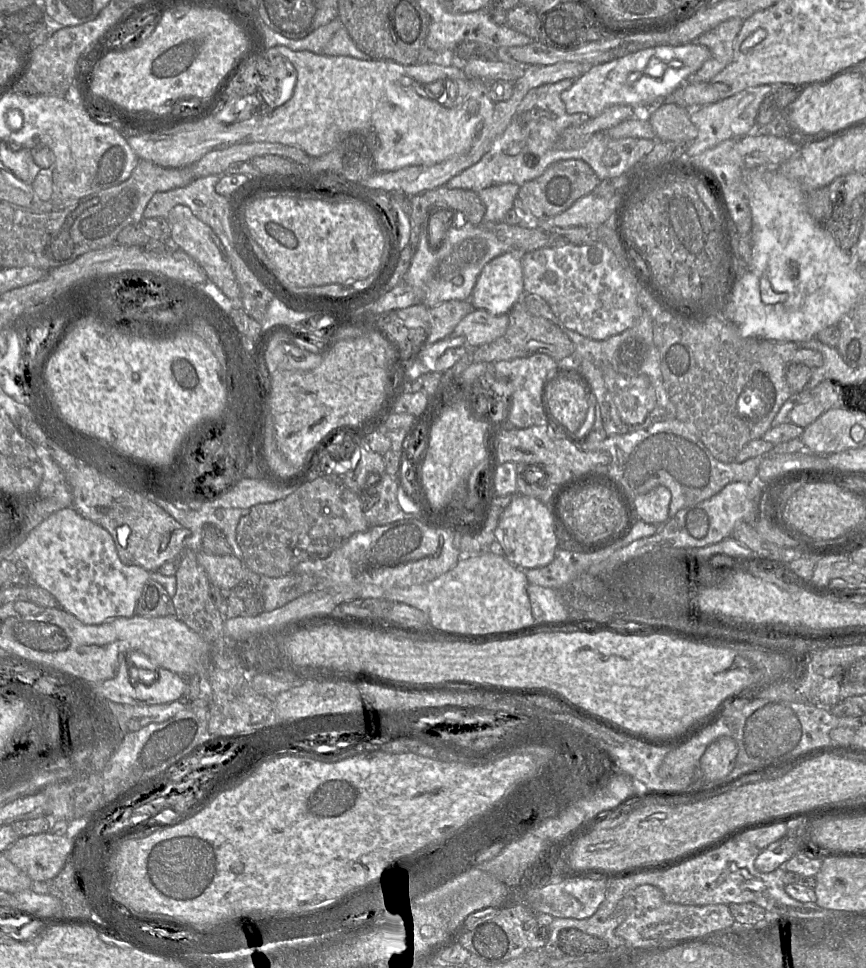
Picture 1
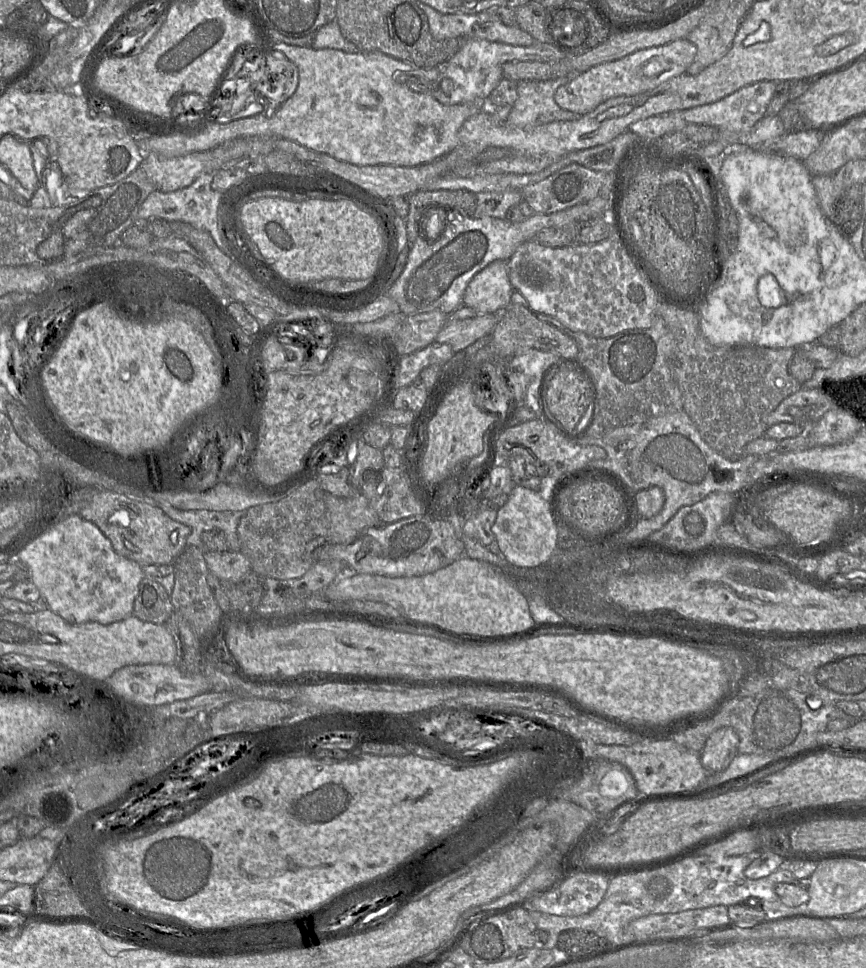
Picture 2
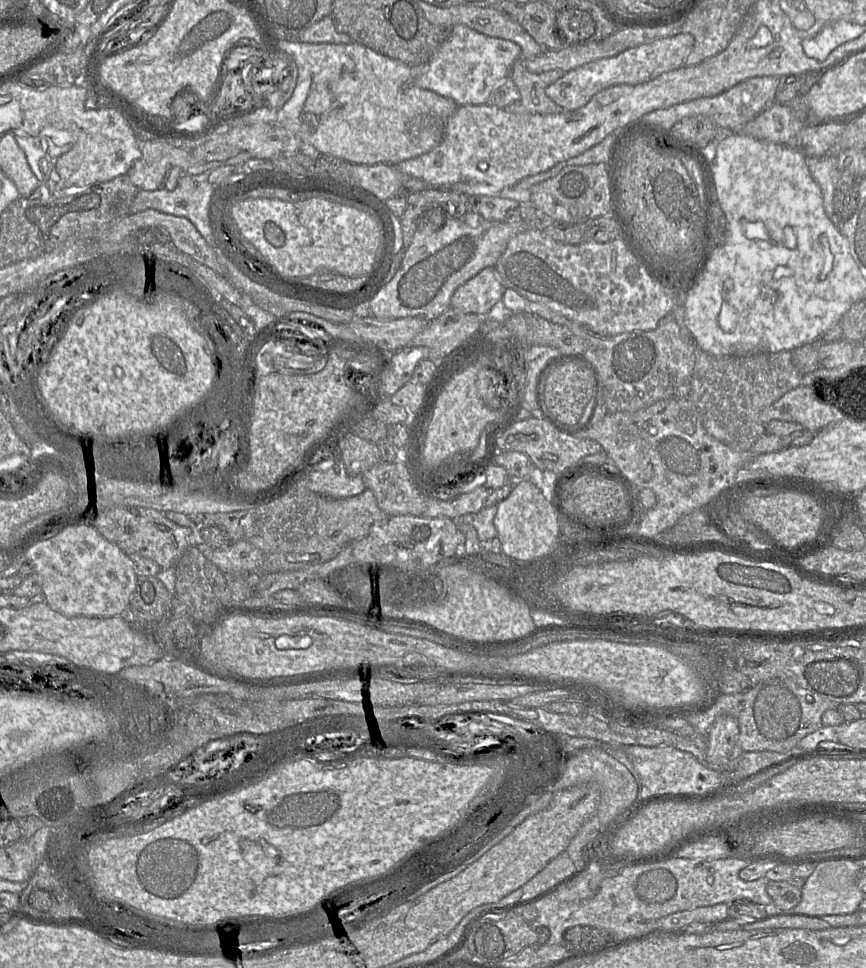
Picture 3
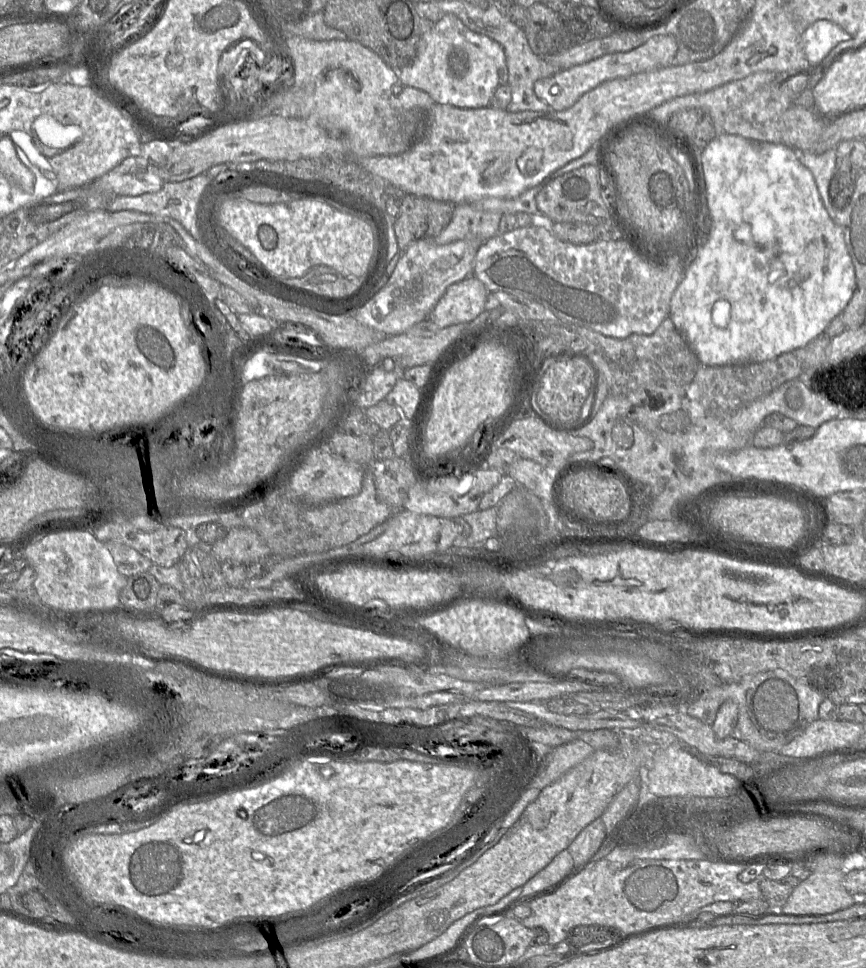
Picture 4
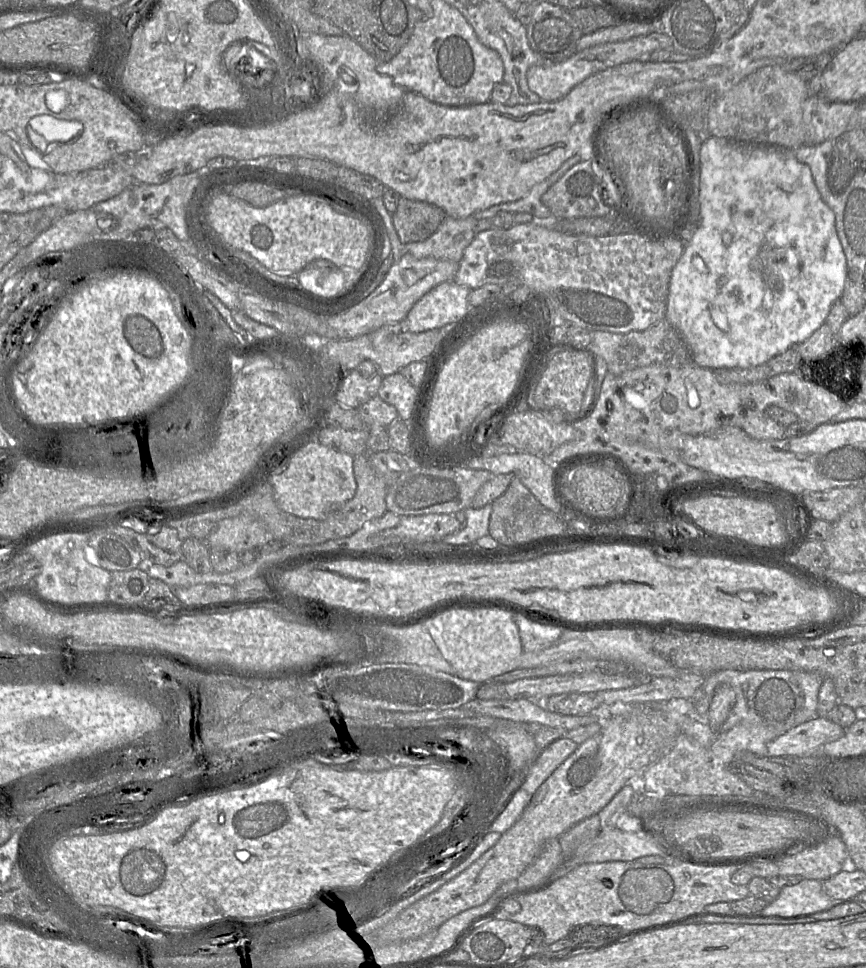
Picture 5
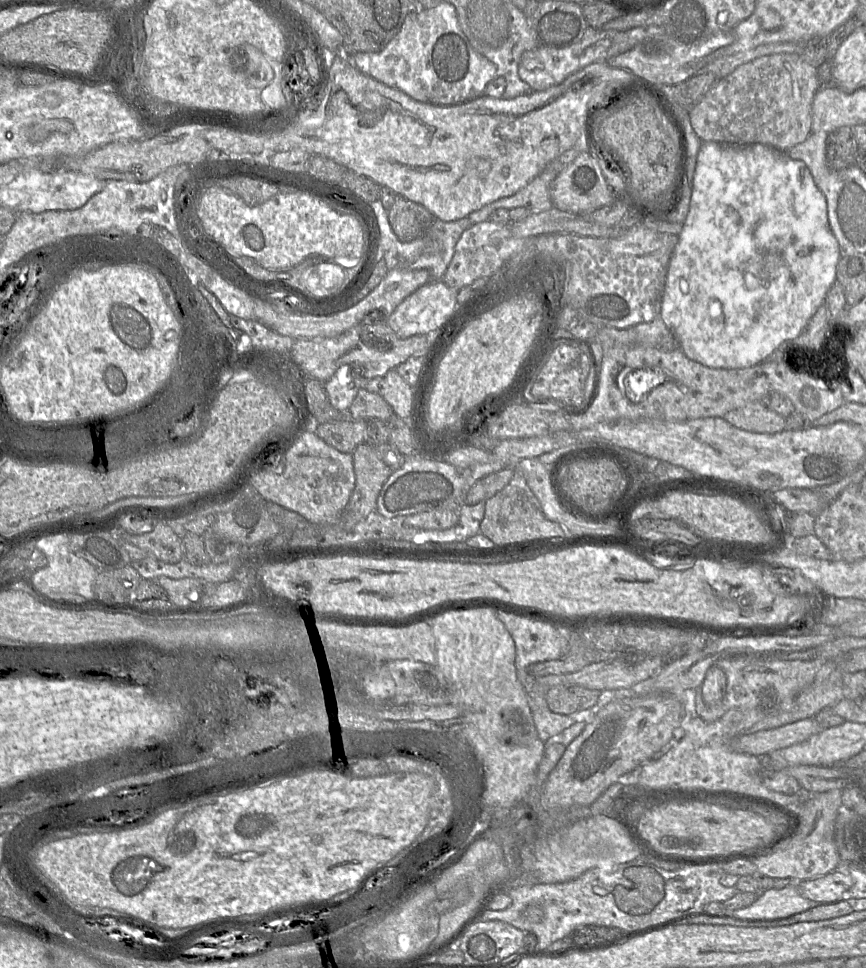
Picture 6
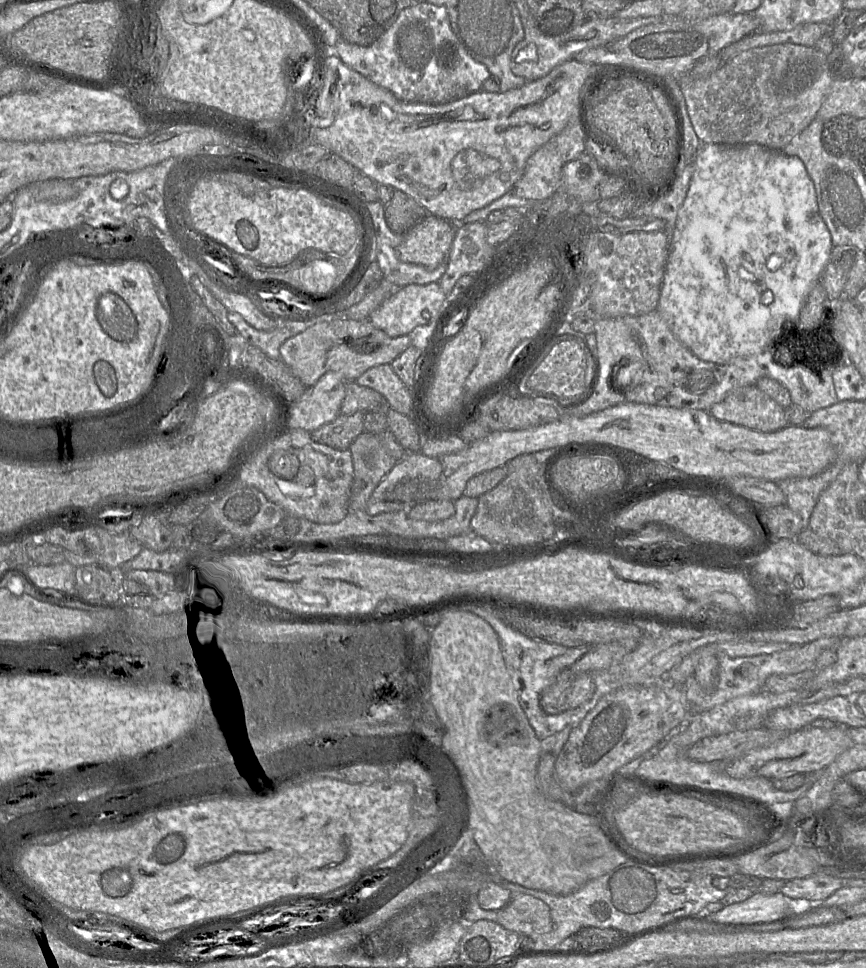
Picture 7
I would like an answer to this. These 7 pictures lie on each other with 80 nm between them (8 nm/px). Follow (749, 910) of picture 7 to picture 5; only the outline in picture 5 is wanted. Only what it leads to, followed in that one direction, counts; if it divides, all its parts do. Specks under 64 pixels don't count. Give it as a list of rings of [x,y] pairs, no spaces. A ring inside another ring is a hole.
[[[803,879],[781,888],[778,897],[761,911],[764,917],[794,918],[828,910],[842,901],[836,901],[824,891],[823,881]]]

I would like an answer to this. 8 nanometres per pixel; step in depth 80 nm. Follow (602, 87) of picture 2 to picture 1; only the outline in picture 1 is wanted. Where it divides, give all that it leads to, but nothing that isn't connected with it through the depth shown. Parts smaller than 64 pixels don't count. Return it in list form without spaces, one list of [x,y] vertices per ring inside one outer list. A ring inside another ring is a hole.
[[[697,42],[642,49],[594,65],[587,73],[574,80],[569,89],[562,92],[561,99],[568,113],[584,113],[590,118],[617,104],[645,107],[650,115],[653,110],[664,104],[664,99],[668,95],[685,84],[686,79],[699,70],[709,57],[709,49]]]

